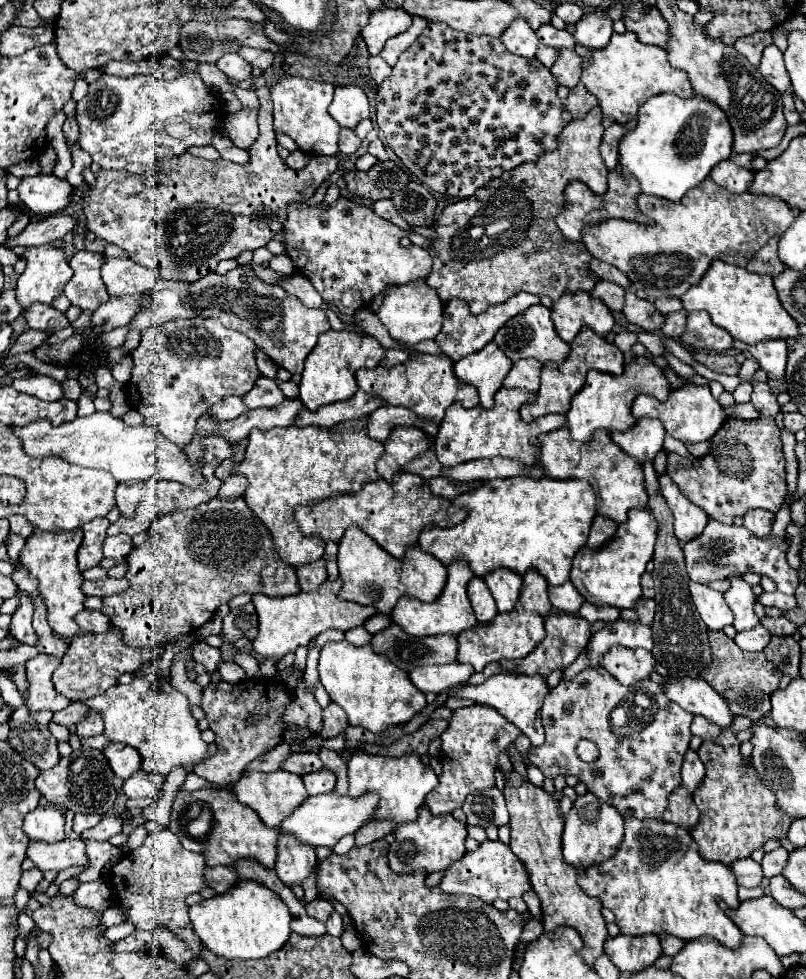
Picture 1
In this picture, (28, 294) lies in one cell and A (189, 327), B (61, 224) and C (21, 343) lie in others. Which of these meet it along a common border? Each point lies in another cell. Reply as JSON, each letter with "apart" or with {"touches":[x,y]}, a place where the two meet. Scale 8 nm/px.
{"A":"apart","B":{"touches":[39,245]},"C":"apart"}

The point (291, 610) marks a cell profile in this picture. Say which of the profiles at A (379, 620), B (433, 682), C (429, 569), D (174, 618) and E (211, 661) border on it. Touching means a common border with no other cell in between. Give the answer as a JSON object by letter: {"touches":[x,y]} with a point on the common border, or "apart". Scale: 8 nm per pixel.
{"A":{"touches":[369,618]},"B":"apart","C":{"touches":[353,601]},"D":{"touches":[275,597]},"E":"apart"}

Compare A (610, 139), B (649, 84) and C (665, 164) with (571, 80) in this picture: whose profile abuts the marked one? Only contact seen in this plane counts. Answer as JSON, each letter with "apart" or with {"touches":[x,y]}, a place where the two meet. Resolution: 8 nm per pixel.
{"A":"apart","B":{"touches":[580,64]},"C":"apart"}

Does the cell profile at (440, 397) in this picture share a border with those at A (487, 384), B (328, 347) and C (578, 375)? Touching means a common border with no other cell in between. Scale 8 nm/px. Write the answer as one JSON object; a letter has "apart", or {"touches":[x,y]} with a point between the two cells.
{"A":{"touches":[464,384]},"B":{"touches":[359,370]},"C":"apart"}

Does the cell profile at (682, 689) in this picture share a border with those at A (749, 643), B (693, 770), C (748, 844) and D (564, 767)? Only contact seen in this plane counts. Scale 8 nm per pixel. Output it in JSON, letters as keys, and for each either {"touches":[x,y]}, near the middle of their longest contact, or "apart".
{"A":"apart","B":"apart","C":{"touches":[729,726]},"D":{"touches":[675,701]}}

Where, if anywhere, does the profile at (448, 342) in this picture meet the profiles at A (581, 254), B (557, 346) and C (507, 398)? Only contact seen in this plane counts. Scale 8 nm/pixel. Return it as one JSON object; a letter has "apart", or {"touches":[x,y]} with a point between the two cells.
{"A":{"touches":[492,305]},"B":{"touches":[512,317]},"C":"apart"}

